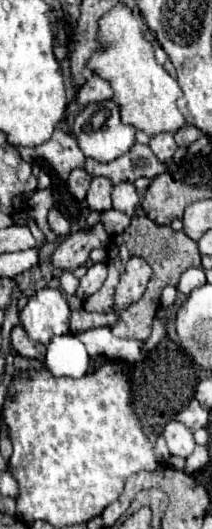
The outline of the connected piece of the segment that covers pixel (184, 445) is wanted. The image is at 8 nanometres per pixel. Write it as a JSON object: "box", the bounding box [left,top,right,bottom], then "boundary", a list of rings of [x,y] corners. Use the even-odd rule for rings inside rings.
{"box":[162,420,196,458],"boundary":[[[172,420],[166,424],[164,432],[162,432],[166,446],[170,450],[172,456],[180,456],[186,458],[192,454],[192,450],[196,448],[196,442],[192,438],[192,432],[186,430],[186,426],[182,426],[178,420]]]}

